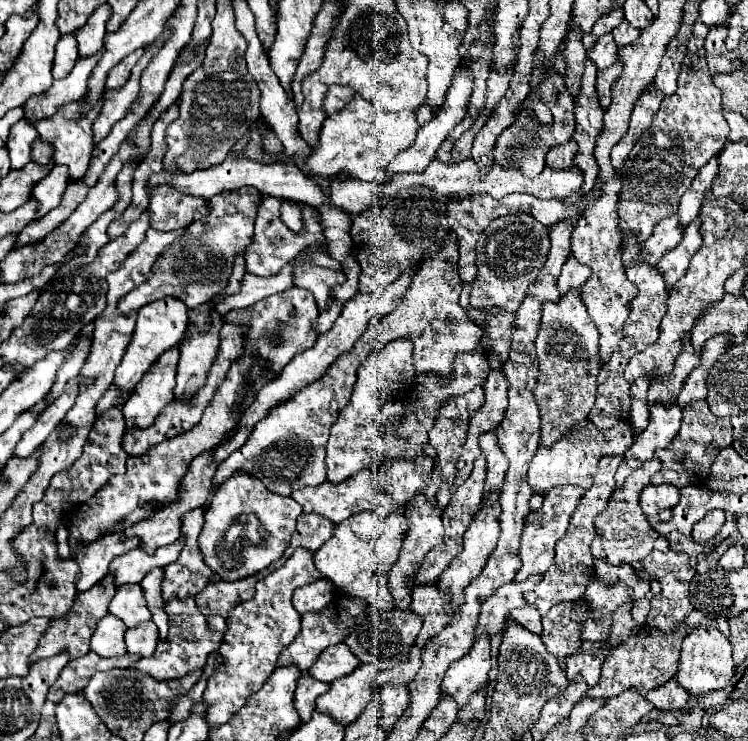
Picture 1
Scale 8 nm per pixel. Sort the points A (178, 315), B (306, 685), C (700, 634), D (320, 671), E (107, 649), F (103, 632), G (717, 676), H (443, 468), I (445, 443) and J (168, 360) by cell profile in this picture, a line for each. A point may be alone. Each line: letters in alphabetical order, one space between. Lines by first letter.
A
B
C G
D
E F
H I
J

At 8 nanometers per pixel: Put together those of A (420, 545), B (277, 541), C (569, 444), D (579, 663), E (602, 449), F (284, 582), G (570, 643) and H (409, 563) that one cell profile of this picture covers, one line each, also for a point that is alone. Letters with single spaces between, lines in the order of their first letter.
A H
B
C E
D
F
G

